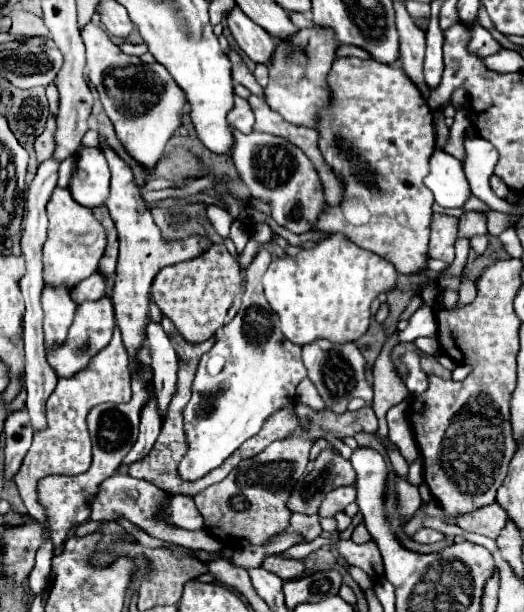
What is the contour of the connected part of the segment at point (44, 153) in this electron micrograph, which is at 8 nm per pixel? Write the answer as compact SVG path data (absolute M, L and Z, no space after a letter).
M50 116L50 120L46 122L44 132L42 132L42 134L36 138L36 142L34 142L34 150L36 150L36 160L38 160L38 164L42 164L44 160L48 160L48 158L52 156L52 146L54 146L52 138L54 138L54 132L56 132L56 120Z

